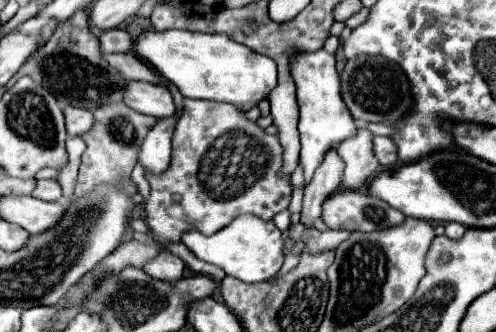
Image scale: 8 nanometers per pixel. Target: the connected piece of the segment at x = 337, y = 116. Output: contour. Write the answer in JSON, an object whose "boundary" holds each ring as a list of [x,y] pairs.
{"boundary":[[[324,49],[292,53],[290,71],[296,83],[296,97],[300,107],[300,123],[298,123],[300,141],[302,141],[300,161],[304,165],[304,180],[307,185],[312,181],[314,169],[320,165],[320,159],[324,159],[324,153],[330,147],[336,147],[346,137],[354,135],[356,123],[340,97],[340,79],[338,79],[334,55],[326,53]]]}

